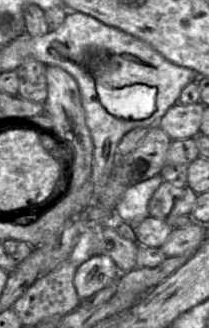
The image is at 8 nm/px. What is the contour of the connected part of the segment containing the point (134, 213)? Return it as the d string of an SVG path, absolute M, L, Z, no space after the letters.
M159 175L128 187L117 204L118 216L131 226L137 226L142 220L149 216L149 201L163 182Z

